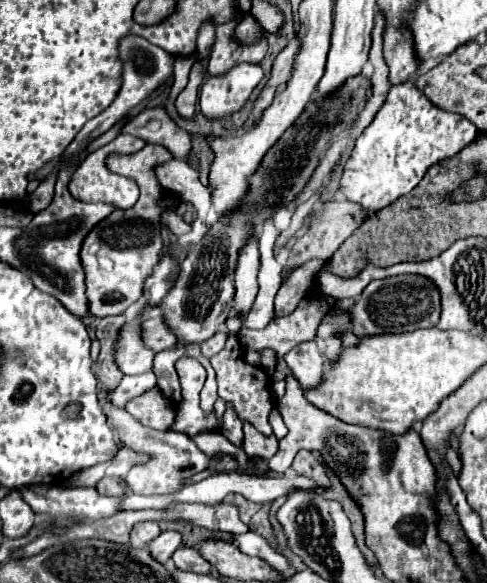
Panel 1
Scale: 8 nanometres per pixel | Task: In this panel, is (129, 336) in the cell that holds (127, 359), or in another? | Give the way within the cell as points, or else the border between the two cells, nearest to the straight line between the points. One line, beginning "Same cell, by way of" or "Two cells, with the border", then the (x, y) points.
Same cell, by way of (129, 348)

